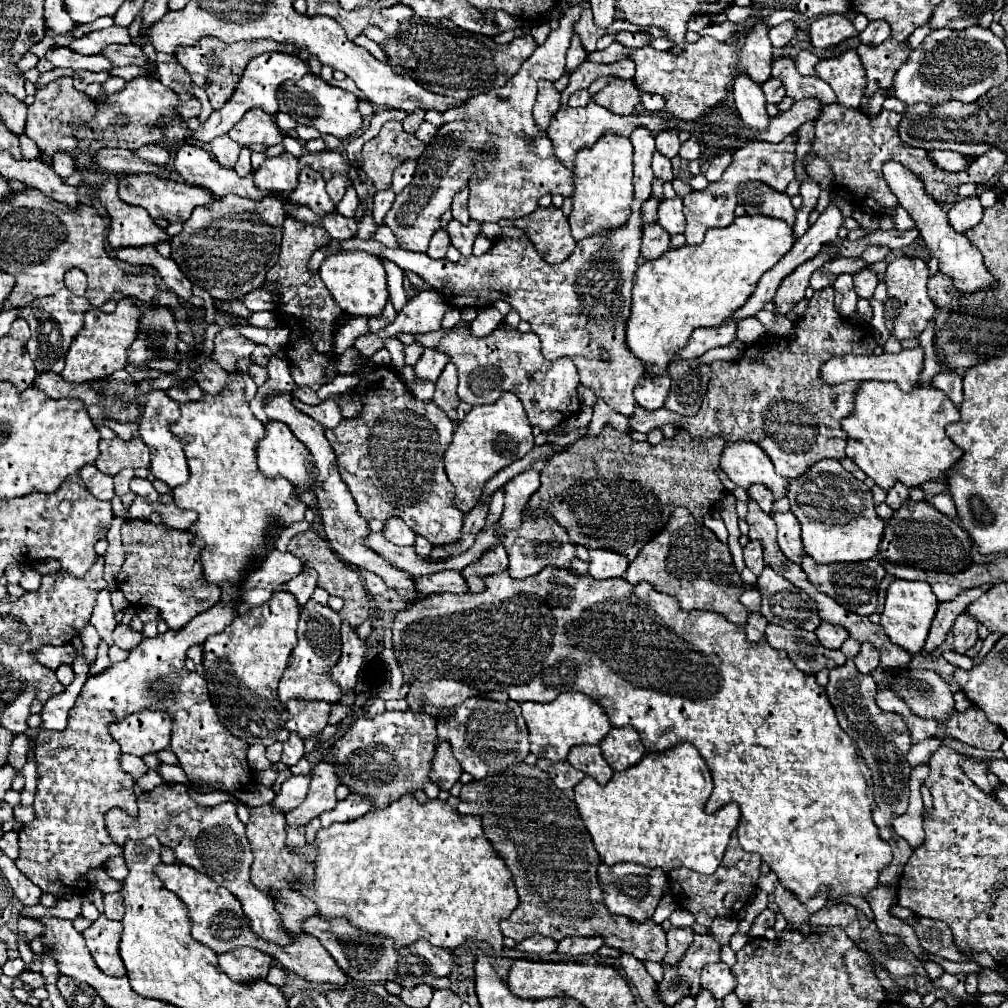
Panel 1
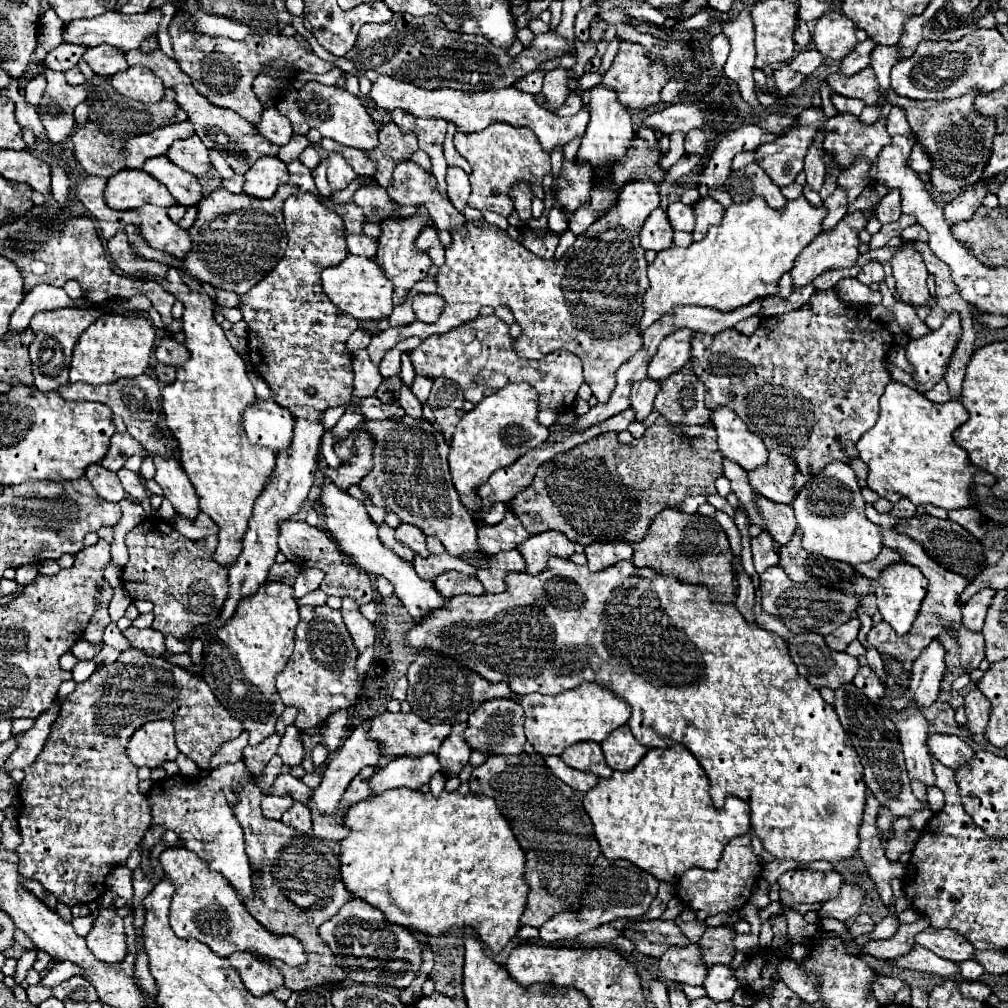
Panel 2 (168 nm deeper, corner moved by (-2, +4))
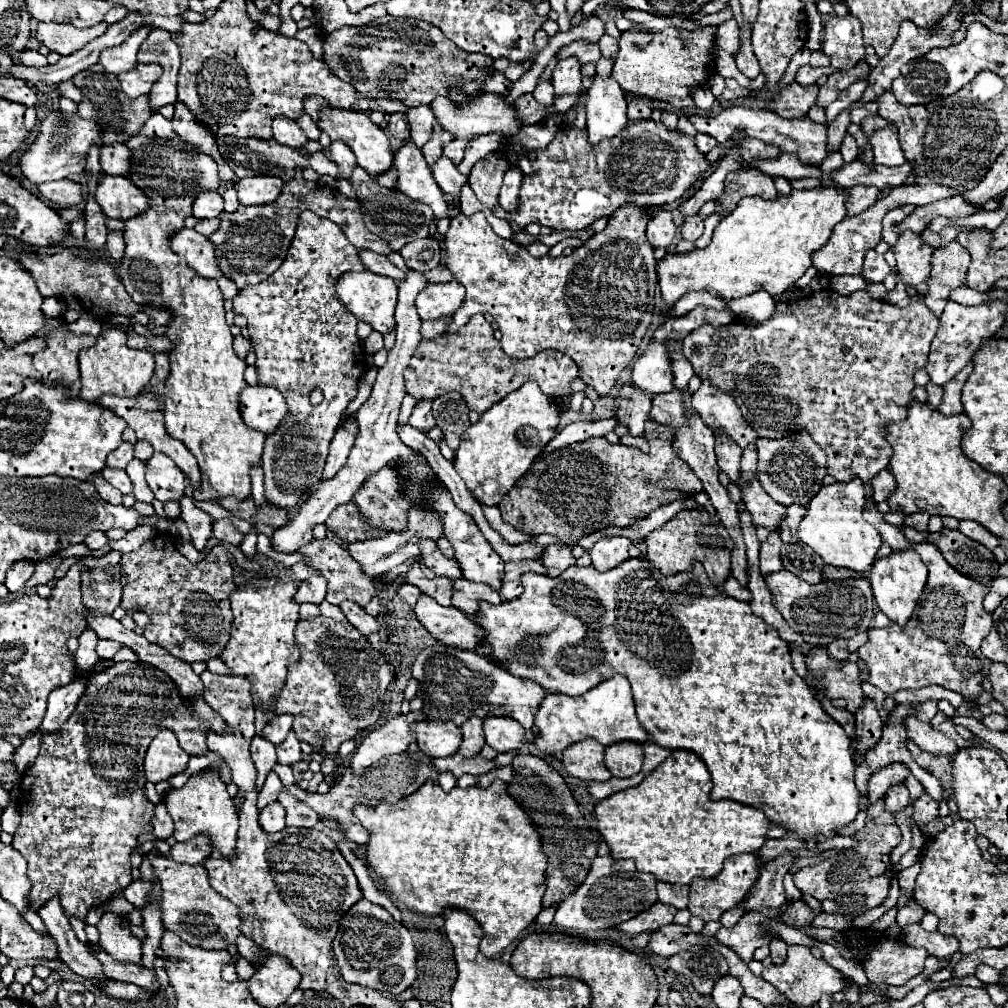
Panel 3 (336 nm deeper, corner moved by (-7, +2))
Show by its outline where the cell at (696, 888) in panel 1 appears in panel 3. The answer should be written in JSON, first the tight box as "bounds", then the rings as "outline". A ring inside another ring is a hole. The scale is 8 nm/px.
{"bounds":[687,854,759,922],"outline":[[[737,854],[737,856],[729,856],[725,860],[725,866],[721,870],[721,874],[713,876],[713,878],[695,878],[691,882],[691,890],[689,890],[689,906],[687,910],[693,916],[699,916],[703,922],[709,920],[719,920],[721,914],[737,904],[741,904],[747,896],[747,892],[751,890],[751,886],[755,884],[755,880],[759,878],[759,862],[755,854]]]}

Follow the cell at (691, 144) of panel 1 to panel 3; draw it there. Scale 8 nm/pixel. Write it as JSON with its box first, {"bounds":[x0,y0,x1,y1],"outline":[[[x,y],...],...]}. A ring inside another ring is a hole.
{"bounds":[695,134,717,154],"outline":[[[697,134],[697,136],[695,136],[695,144],[697,144],[699,152],[707,154],[709,150],[713,150],[713,148],[717,146],[717,140],[713,140],[709,134]]]}

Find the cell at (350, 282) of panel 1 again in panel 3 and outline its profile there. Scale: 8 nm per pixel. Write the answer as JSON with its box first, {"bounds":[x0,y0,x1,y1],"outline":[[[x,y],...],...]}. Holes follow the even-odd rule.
{"bounds":[335,270,397,334],"outline":[[[369,270],[363,272],[345,272],[335,282],[337,298],[343,302],[343,306],[355,314],[357,320],[363,320],[373,326],[373,330],[385,334],[395,328],[395,304],[397,304],[397,284],[391,278],[381,278],[381,274],[373,274]]]}

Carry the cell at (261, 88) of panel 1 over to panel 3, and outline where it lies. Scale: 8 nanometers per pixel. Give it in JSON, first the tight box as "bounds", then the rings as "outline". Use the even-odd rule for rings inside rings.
{"bounds":[101,142,131,176],"outline":[[[113,142],[101,148],[101,170],[111,176],[127,176],[131,170],[131,150],[127,144]]]}

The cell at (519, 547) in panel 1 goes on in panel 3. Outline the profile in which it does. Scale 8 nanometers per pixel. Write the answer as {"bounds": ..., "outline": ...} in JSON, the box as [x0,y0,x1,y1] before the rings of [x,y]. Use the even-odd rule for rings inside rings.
{"bounds":[539,544,575,576],"outline":[[[549,544],[549,546],[545,546],[539,560],[547,568],[547,576],[559,576],[567,566],[575,564],[575,556],[571,554],[571,548],[565,546],[565,544]]]}

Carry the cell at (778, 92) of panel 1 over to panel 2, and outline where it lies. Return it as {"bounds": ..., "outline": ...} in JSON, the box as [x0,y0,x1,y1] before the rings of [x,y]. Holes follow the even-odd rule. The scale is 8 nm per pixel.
{"bounds":[774,66,806,96],"outline":[[[782,66],[782,68],[778,68],[774,74],[774,80],[776,80],[776,88],[780,90],[780,94],[782,96],[786,96],[788,92],[792,92],[796,86],[800,86],[800,82],[806,78],[804,74],[800,74],[800,72],[794,72],[790,66]]]}

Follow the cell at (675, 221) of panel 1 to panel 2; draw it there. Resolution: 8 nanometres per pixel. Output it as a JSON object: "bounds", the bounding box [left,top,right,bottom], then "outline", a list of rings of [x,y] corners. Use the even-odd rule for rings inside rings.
{"bounds":[668,202,694,232],"outline":[[[682,202],[668,206],[668,218],[674,230],[682,232],[694,232],[694,212],[692,206],[686,206]]]}

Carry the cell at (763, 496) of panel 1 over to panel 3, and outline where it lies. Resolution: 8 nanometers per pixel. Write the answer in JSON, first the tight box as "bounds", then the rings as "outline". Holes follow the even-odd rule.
{"bounds":[757,432,825,506],"outline":[[[801,432],[795,438],[779,438],[779,440],[757,440],[759,464],[757,464],[757,480],[765,488],[765,492],[779,504],[791,506],[801,504],[807,506],[809,500],[819,492],[823,486],[825,470],[825,452],[809,438],[809,434]]]}

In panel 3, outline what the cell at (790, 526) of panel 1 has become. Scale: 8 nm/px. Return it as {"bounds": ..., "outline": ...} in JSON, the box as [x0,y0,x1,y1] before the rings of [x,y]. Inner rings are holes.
{"bounds":[743,480,785,532],"outline":[[[753,480],[745,490],[743,490],[743,500],[747,510],[751,512],[753,526],[763,526],[769,532],[777,532],[777,526],[781,526],[785,518],[785,506],[777,504],[757,480]]]}

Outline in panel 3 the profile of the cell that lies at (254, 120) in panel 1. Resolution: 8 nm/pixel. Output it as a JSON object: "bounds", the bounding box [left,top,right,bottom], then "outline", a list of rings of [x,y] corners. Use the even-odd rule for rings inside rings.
{"bounds":[273,116,307,148],"outline":[[[285,116],[273,118],[273,138],[281,144],[291,146],[291,148],[299,148],[307,142],[307,136],[299,128],[299,124],[295,120],[285,118]]]}

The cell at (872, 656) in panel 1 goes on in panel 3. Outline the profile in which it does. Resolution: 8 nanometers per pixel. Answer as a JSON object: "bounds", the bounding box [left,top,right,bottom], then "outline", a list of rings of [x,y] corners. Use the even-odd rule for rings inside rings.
{"bounds":[855,696,881,752],"outline":[[[865,696],[865,702],[861,706],[861,710],[857,710],[855,714],[855,720],[857,720],[857,736],[859,736],[859,750],[867,752],[871,750],[879,738],[881,738],[881,716],[879,716],[879,710],[875,706],[875,702],[871,698]]]}

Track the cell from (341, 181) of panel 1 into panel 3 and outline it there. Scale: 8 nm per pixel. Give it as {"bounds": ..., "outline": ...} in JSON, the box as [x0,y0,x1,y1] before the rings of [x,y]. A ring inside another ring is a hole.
{"bounds":[329,142,357,180],"outline":[[[331,142],[329,154],[331,154],[331,160],[337,164],[341,178],[349,180],[351,174],[353,174],[353,170],[357,168],[355,154],[351,152],[351,148],[347,144],[343,144],[343,142]]]}

